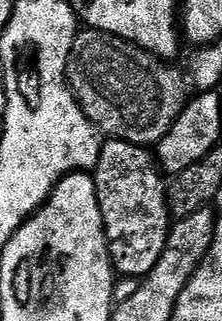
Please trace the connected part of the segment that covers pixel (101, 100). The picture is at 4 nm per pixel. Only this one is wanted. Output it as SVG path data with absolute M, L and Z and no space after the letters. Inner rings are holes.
M89 27L83 28L72 43L66 81L94 128L115 141L157 146L188 104L187 74L174 63L116 35Z

